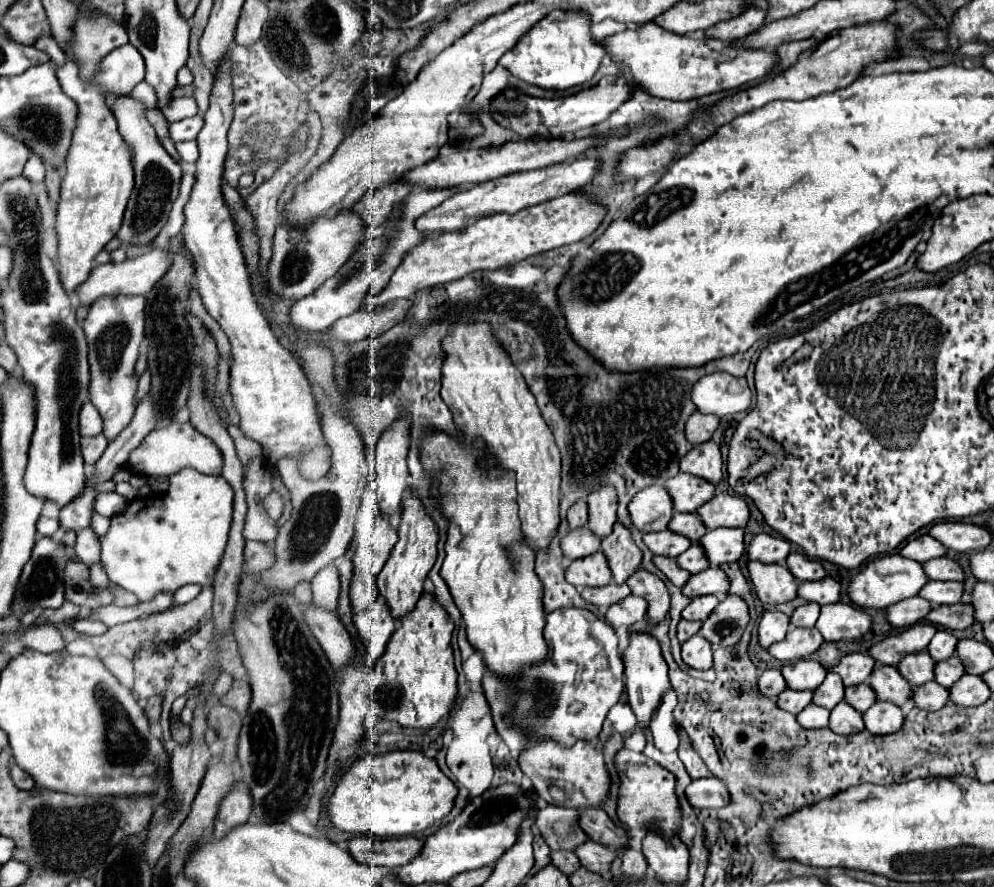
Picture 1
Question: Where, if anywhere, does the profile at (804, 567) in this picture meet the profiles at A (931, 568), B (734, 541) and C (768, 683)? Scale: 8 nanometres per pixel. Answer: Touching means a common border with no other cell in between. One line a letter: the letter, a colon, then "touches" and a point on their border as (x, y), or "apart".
A: apart
B: apart
C: apart

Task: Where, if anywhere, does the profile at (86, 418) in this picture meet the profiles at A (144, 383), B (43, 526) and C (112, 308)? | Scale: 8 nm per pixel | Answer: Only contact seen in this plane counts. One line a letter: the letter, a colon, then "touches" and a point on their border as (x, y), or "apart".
A: apart
B: apart
C: touches (99, 413)

